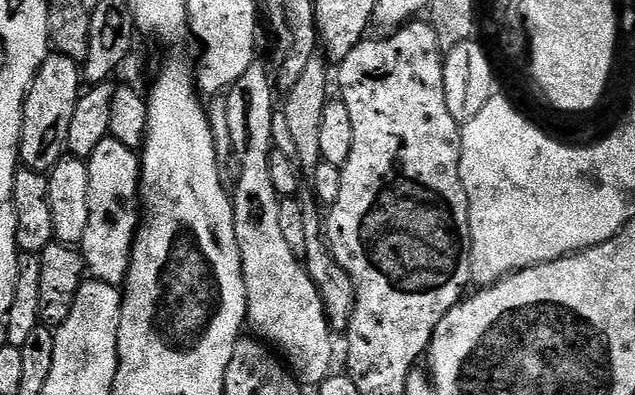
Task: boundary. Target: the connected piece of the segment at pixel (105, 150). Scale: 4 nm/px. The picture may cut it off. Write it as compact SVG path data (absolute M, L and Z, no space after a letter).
M107 138L94 149L88 158L90 173L90 221L78 250L84 257L87 274L93 279L102 281L111 287L120 287L128 278L128 265L132 262L132 243L136 240L136 232L142 223L142 204L140 198L140 161L141 156L133 148L122 145L122 141Z

